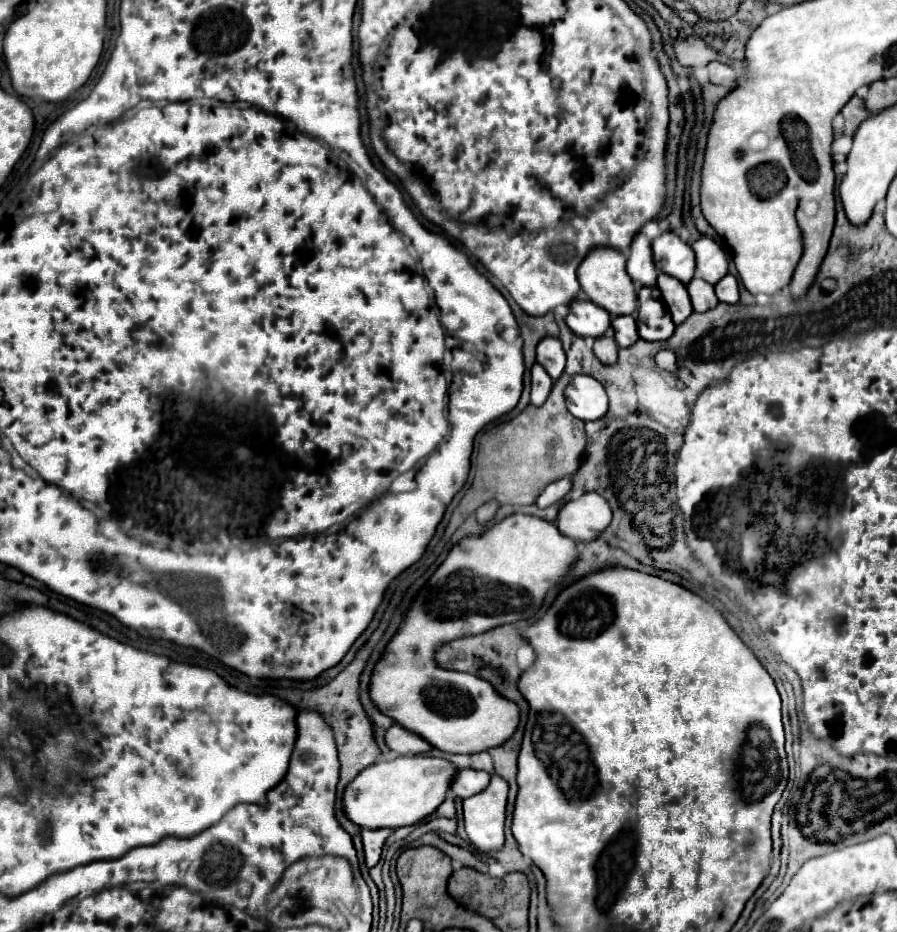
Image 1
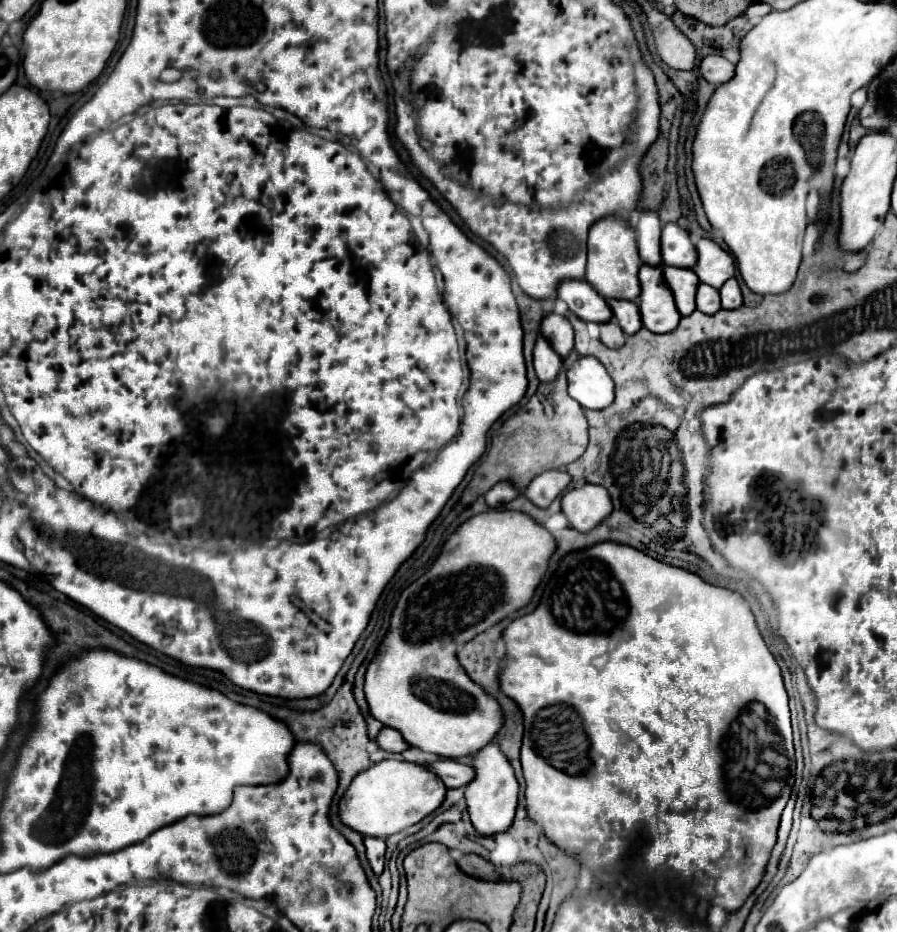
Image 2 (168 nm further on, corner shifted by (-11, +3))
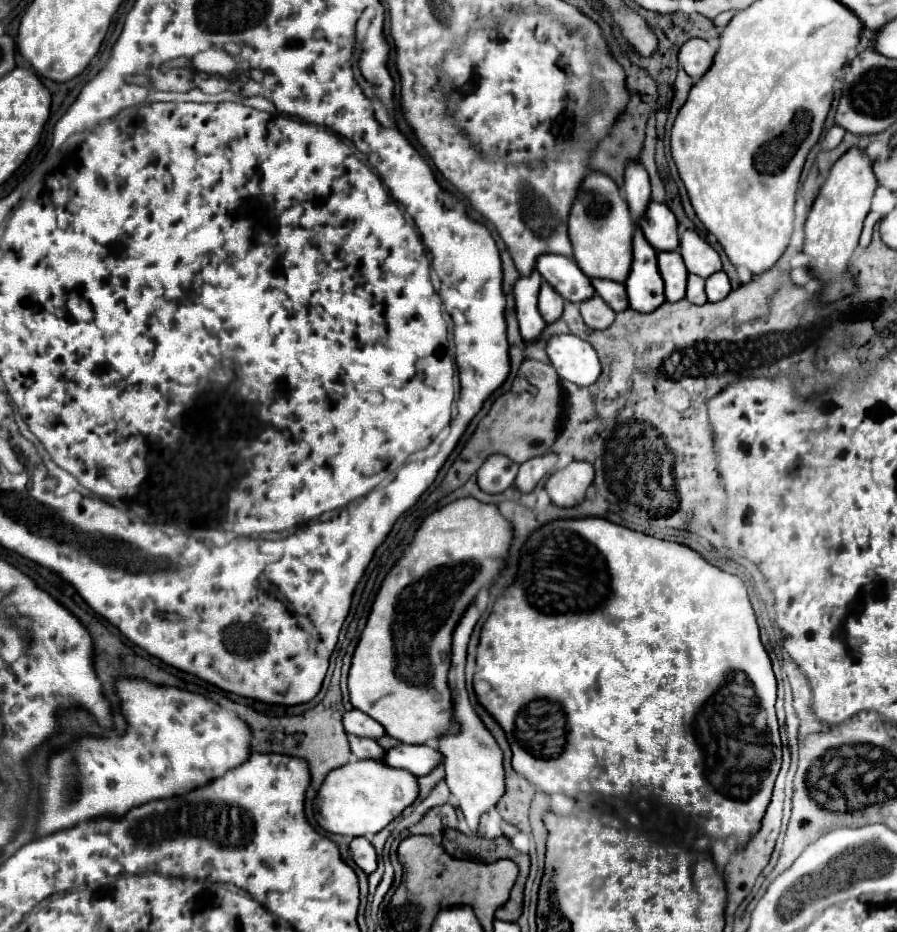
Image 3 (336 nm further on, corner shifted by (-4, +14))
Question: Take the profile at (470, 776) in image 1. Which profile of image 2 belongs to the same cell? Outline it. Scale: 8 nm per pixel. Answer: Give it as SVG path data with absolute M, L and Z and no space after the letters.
M439 760L433 764L427 764L427 768L435 772L447 788L465 788L475 778L475 770L457 760Z

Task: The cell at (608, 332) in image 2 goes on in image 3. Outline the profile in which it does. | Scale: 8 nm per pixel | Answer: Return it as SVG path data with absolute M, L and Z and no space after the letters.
M598 295L590 297L588 301L582 301L580 313L590 329L608 329L616 317L616 313Z

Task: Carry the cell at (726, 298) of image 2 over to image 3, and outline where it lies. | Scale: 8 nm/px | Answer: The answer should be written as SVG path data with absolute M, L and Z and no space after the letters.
M718 271L706 279L706 297L710 303L724 299L730 293L730 281L724 271Z

